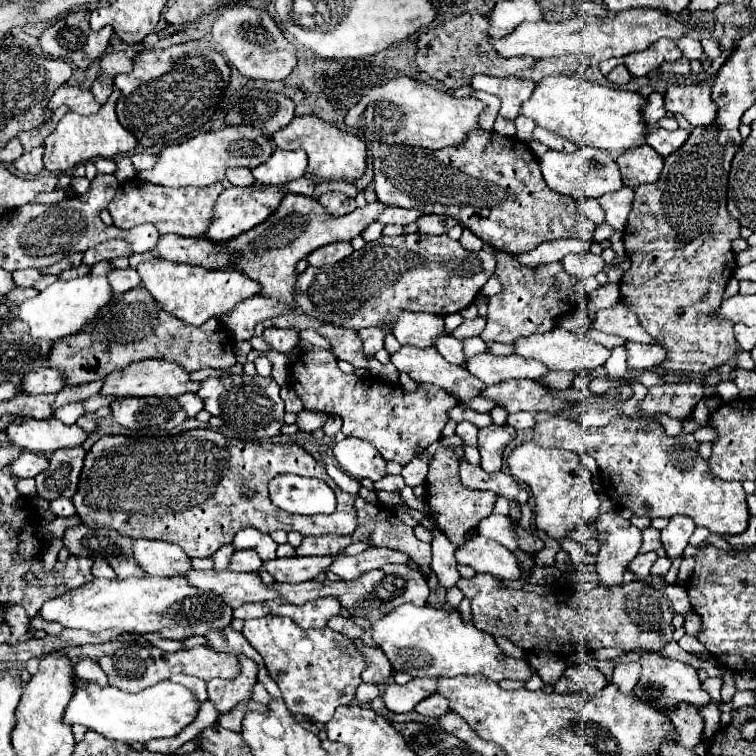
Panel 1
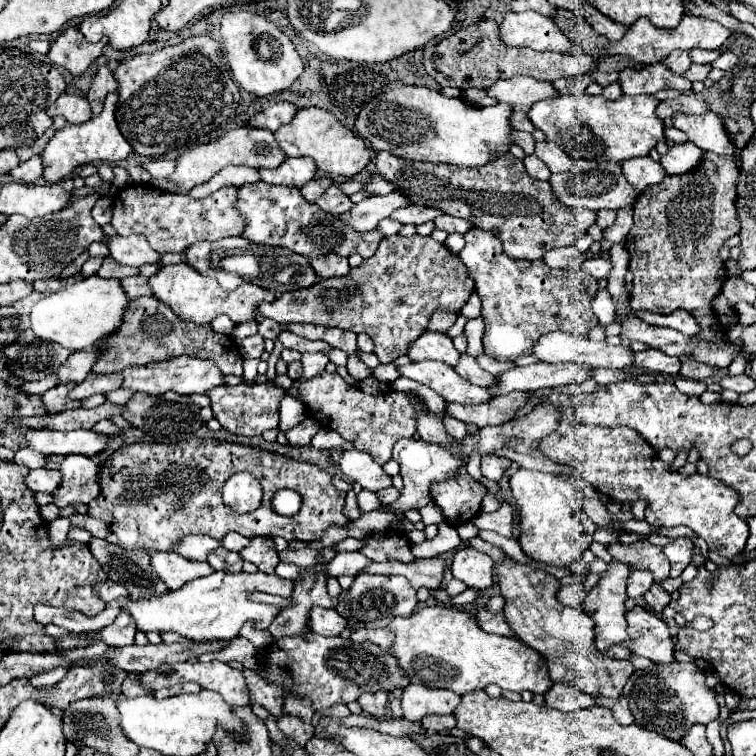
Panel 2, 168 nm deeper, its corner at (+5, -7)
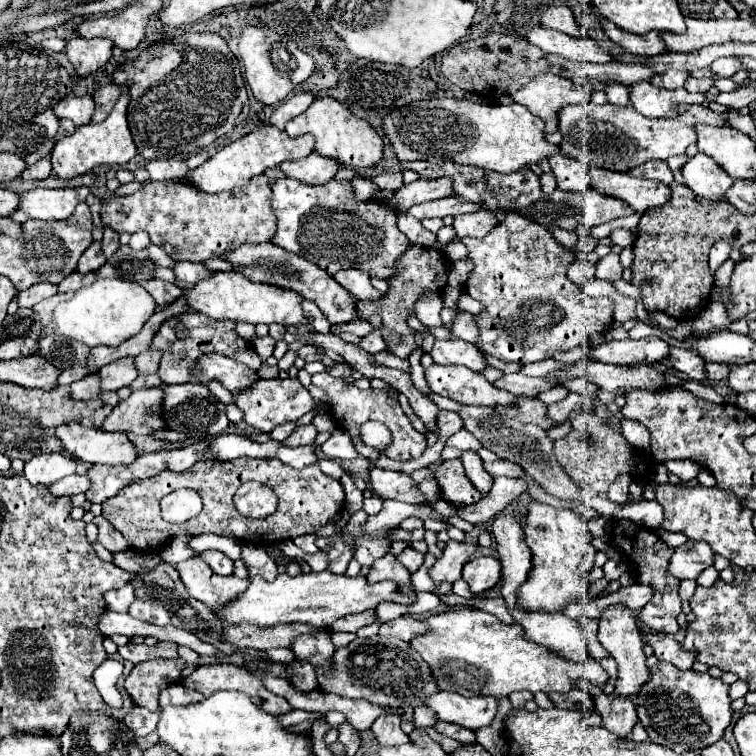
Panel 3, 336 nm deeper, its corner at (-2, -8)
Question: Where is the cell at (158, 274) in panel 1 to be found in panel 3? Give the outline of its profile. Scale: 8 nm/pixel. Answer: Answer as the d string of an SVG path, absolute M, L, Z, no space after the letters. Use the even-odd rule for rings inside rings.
M212 272L212 276L196 282L190 290L184 290L182 298L186 306L194 312L200 312L212 320L240 320L250 324L282 324L282 326L296 326L308 324L300 302L304 300L300 294L292 290L282 290L278 286L268 284L254 284L246 280L238 272Z

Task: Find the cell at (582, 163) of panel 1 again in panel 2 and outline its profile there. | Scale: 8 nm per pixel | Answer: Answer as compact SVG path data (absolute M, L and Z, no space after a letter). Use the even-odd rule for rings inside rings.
M575 161L575 169L569 173L555 173L549 179L553 193L569 207L585 207L585 209L613 209L619 211L623 207L633 205L637 193L635 187L623 177L621 165L611 161Z

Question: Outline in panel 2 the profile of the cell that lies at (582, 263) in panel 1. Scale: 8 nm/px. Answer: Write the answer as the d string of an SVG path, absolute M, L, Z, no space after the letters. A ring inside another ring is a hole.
M593 257L593 259L587 259L581 267L583 273L595 277L595 279L605 279L609 275L609 269L611 269L611 263L609 259L605 257Z

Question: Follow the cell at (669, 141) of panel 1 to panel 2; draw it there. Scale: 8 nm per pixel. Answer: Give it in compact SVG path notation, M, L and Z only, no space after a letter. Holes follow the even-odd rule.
M675 143L669 147L667 155L661 157L661 165L667 171L667 175L683 175L691 173L691 169L697 169L703 163L703 151L697 145L687 143Z

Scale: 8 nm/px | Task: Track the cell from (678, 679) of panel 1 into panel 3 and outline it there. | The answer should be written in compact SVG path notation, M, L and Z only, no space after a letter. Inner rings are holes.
M658 662L650 668L650 680L634 696L636 712L650 740L674 752L698 752L702 746L718 742L730 724L728 686L708 672L680 670L674 664Z

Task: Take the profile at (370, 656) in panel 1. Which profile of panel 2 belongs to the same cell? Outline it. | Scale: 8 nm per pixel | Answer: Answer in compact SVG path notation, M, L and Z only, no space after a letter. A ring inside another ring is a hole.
M377 691L377 693L363 693L359 697L359 705L361 709L371 715L371 717L381 717L385 715L387 711L387 701L389 701L389 695L383 693L383 691Z

